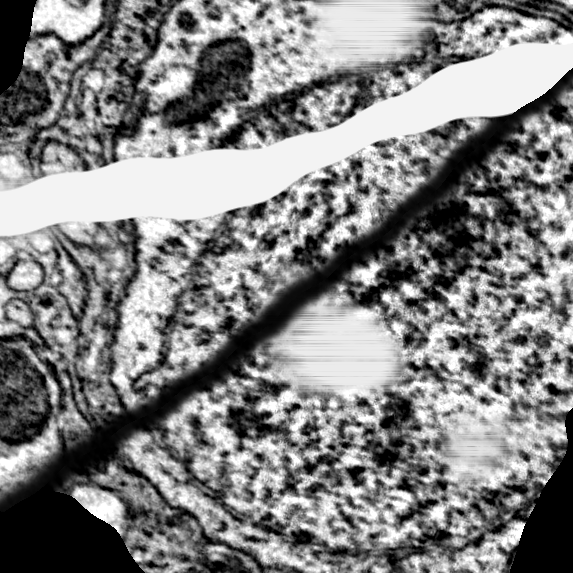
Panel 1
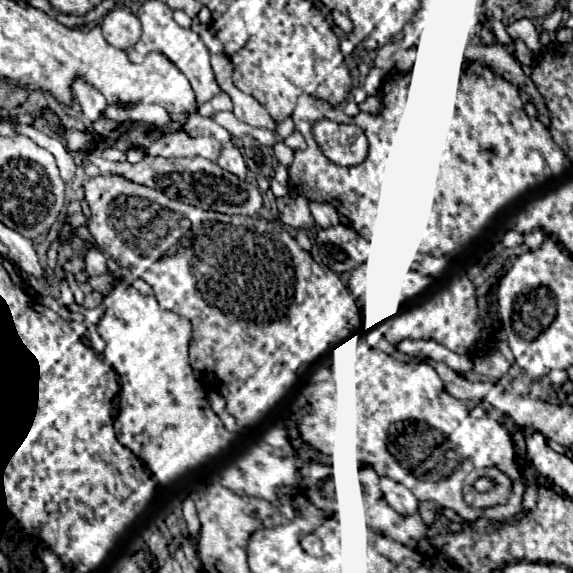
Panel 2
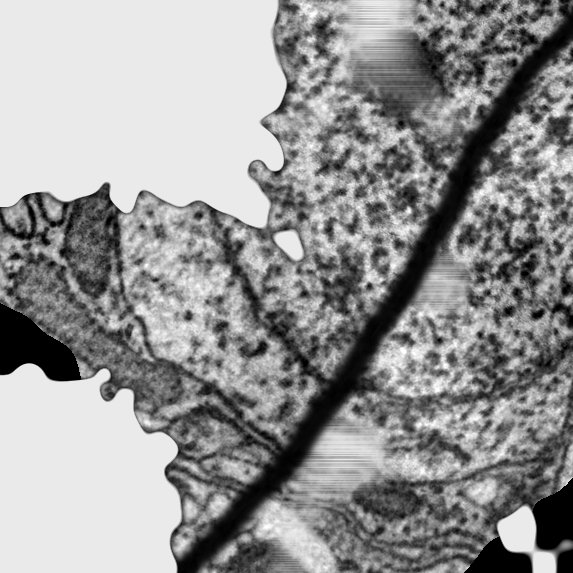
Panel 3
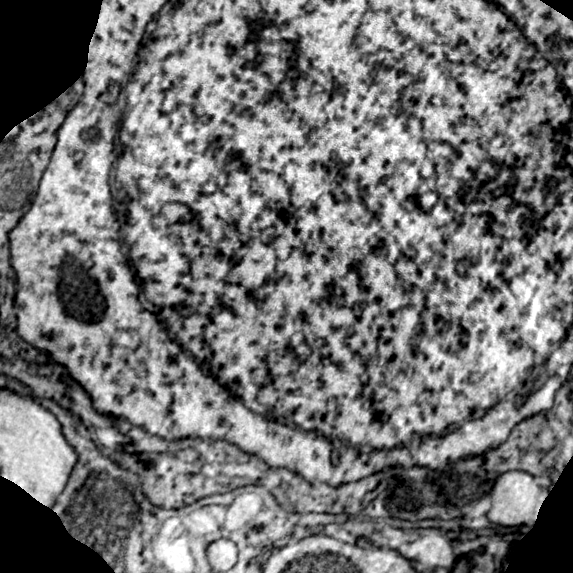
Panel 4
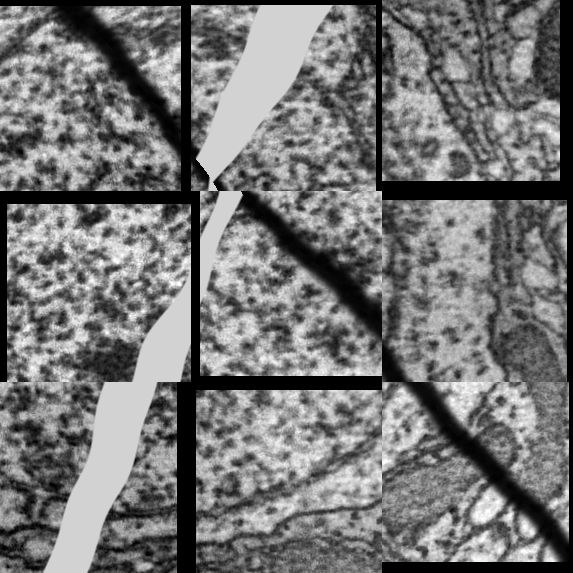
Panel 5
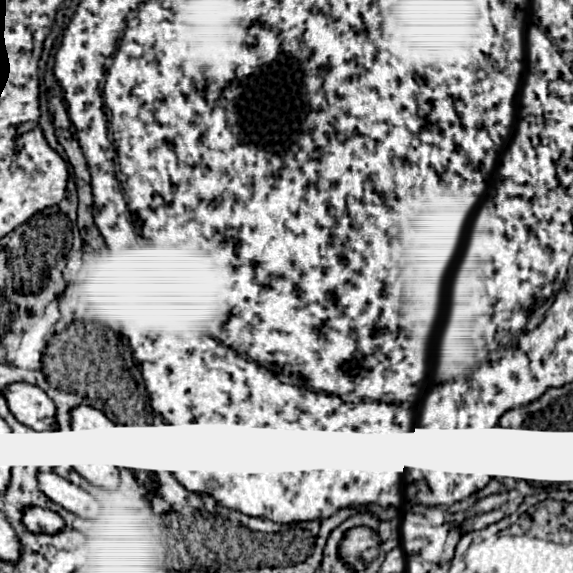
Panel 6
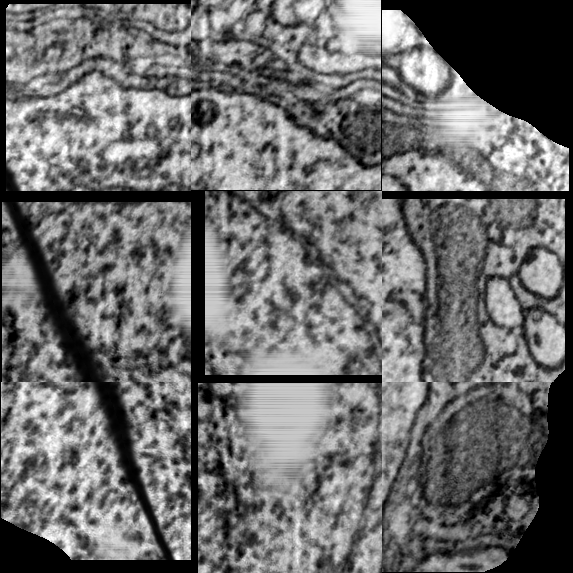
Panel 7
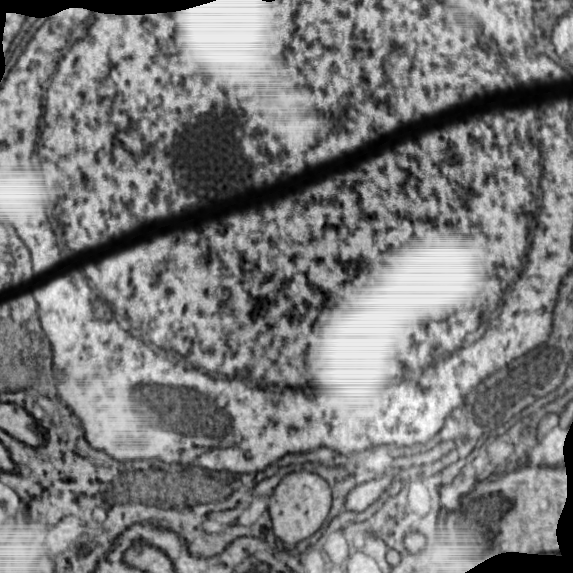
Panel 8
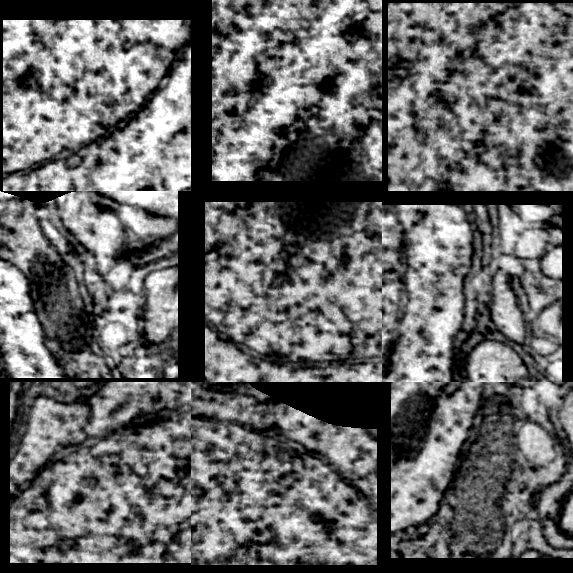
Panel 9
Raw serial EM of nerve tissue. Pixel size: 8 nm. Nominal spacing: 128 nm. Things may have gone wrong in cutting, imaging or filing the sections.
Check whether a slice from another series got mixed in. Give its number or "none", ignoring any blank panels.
2

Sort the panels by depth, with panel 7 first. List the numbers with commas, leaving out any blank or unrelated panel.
7, 5, 3, 6, 9, 8, 1, 4

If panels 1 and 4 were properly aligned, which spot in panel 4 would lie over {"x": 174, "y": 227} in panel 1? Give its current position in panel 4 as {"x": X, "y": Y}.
{"x": 186, "y": 401}

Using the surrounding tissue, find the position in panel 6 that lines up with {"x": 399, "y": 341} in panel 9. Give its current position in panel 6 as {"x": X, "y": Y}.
{"x": 377, "y": 409}

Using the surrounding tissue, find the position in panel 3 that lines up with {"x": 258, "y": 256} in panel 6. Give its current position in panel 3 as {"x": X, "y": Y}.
{"x": 297, "y": 156}

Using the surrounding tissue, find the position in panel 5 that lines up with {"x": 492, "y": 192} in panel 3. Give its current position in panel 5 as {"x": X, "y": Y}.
{"x": 129, "y": 143}

